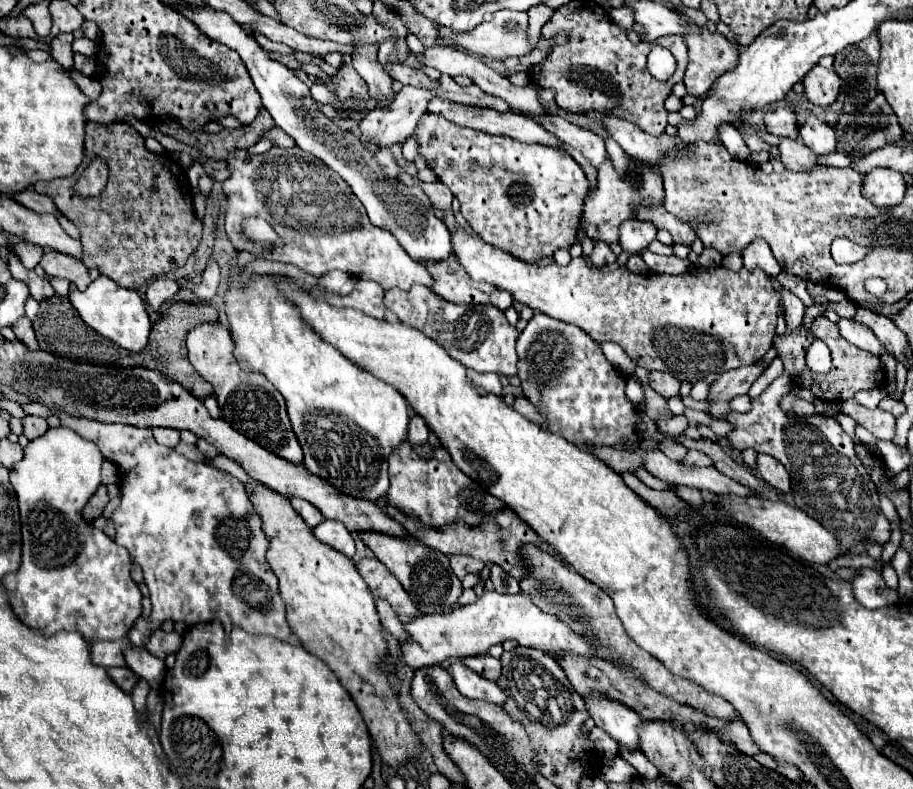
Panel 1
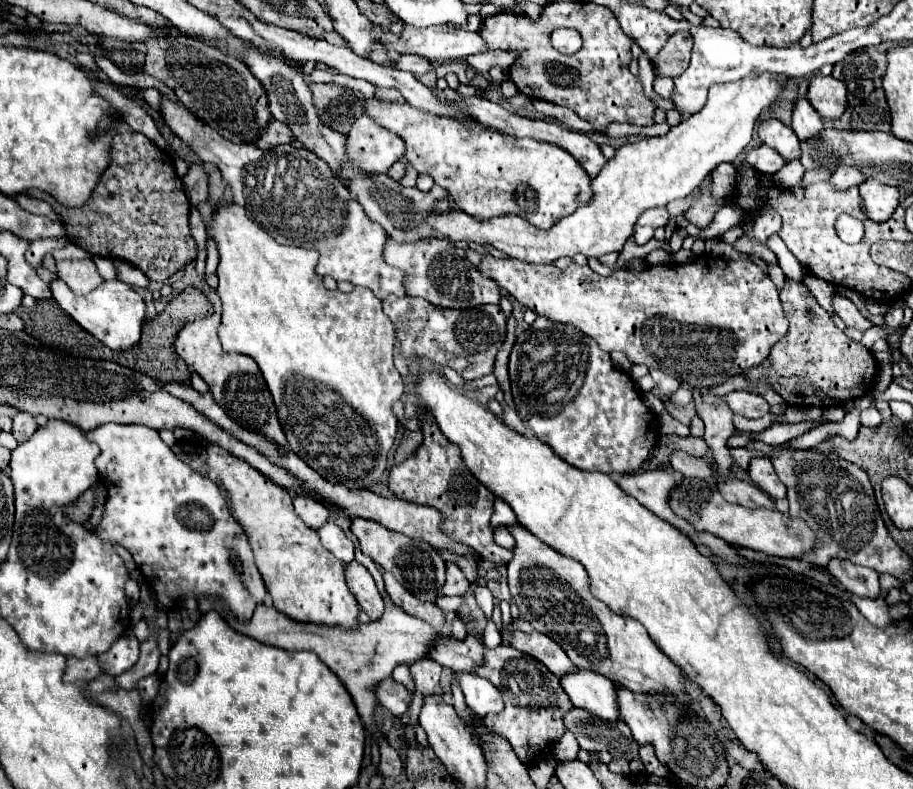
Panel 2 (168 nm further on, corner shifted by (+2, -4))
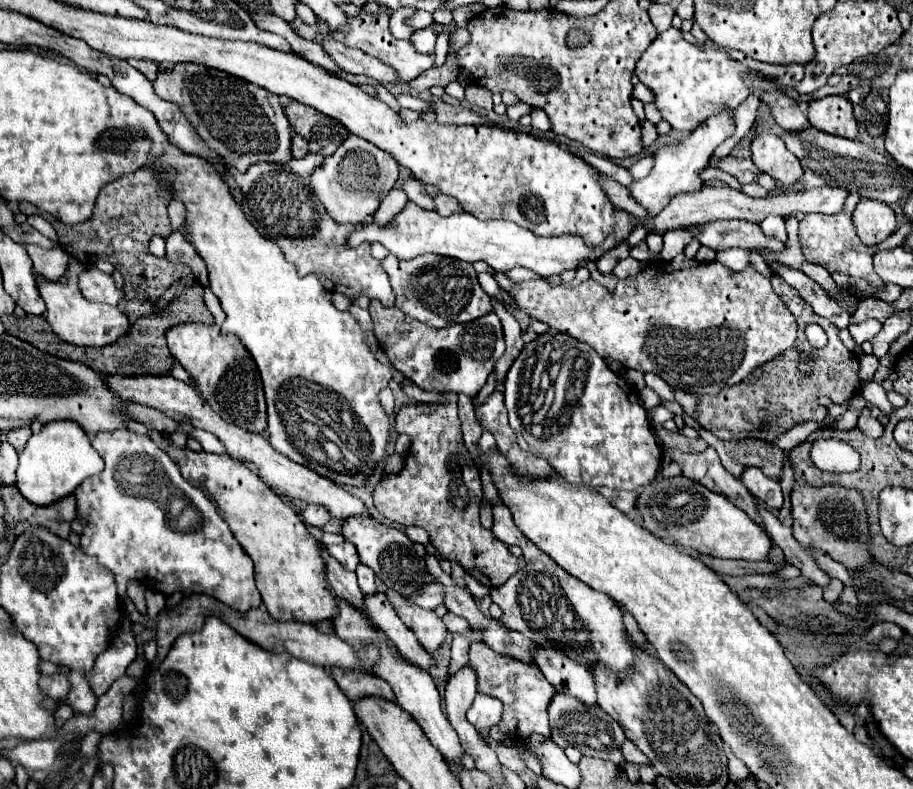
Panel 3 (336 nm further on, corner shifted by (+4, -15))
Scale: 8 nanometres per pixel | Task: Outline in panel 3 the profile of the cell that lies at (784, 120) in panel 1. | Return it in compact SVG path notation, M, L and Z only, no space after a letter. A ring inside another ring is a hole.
M760 133L754 137L752 145L752 161L764 173L768 173L776 181L776 189L788 191L792 185L802 181L802 165L794 153L790 153L784 141L772 133Z

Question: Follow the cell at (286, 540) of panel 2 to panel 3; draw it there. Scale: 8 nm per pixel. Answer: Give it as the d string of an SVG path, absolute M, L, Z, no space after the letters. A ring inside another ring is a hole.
M150 429L148 437L178 463L186 479L214 499L220 517L226 519L242 549L252 557L256 587L262 595L262 603L276 621L316 623L336 615L336 595L332 595L324 575L320 545L306 531L300 515L290 503L282 501L252 469L230 455L196 453L188 447L176 447L166 433L156 429Z

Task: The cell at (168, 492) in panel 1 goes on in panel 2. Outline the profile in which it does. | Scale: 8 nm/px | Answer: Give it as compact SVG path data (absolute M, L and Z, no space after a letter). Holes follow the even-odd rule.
M104 424L86 432L86 438L100 446L96 468L108 490L104 516L96 528L96 534L106 542L124 546L132 554L136 568L142 572L144 580L148 580L156 594L158 610L170 610L176 600L186 598L188 594L216 594L236 616L238 624L246 624L252 618L256 606L266 600L266 586L256 568L248 538L242 526L230 514L228 502L218 484L184 464L160 440L158 432L148 426Z

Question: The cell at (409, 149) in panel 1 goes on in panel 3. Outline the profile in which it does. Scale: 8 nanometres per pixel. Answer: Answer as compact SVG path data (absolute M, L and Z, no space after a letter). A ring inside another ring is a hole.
M394 187L394 189L386 195L386 199L380 203L378 211L376 211L376 215L374 215L374 219L379 221L380 226L387 225L396 213L400 213L400 211L404 209L406 201L408 201L406 193L404 193L402 189Z

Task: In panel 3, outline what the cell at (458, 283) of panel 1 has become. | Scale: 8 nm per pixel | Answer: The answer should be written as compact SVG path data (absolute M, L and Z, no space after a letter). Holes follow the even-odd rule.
M388 255L382 261L382 267L386 269L396 293L396 307L432 329L468 323L492 311L488 293L480 287L474 267L466 261L442 255L420 255L412 261L402 261Z

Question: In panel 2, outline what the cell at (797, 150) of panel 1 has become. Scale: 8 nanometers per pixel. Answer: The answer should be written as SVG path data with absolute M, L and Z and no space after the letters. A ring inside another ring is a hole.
M762 144L754 150L750 150L750 154L746 156L746 162L758 170L758 172L764 172L764 174L776 174L782 166L786 166L788 162L770 146Z

